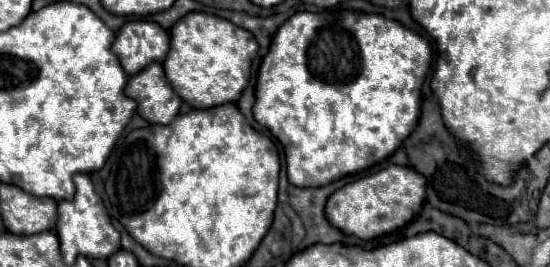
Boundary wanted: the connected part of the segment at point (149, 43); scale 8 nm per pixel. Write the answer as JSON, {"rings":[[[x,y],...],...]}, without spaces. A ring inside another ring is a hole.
{"rings":[[[127,21],[113,43],[113,53],[119,57],[129,75],[139,73],[153,61],[163,61],[169,51],[169,33],[153,21]]]}

